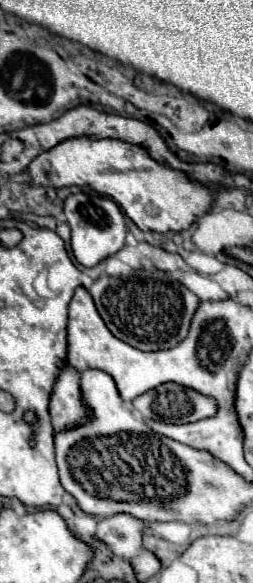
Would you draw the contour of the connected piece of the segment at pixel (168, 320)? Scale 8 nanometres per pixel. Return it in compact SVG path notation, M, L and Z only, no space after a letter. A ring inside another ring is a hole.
M139 269L129 279L101 275L89 293L107 329L117 339L141 351L159 351L179 345L187 337L191 319L199 307L197 295L159 269Z

